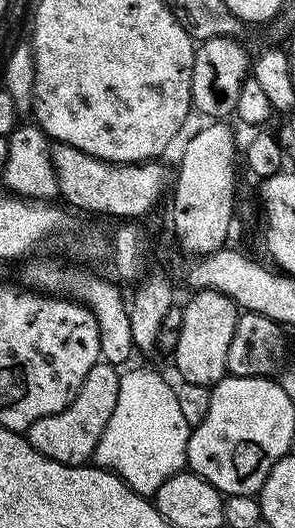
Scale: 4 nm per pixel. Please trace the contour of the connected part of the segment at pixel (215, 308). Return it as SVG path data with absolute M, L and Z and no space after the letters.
M201 289L190 294L191 302L184 304L183 318L175 342L175 369L180 378L189 383L205 386L216 385L228 376L227 356L229 343L233 340L233 327L241 312L225 295L212 289Z

